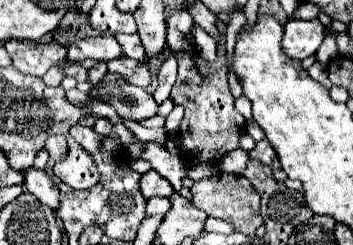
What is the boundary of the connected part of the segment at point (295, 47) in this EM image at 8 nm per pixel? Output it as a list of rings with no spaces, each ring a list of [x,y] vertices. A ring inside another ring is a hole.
[[[291,19],[285,25],[285,35],[281,41],[283,53],[291,59],[297,59],[297,61],[303,61],[303,59],[315,55],[321,41],[325,39],[323,29],[325,27],[321,25],[319,19],[313,19],[313,21]]]

